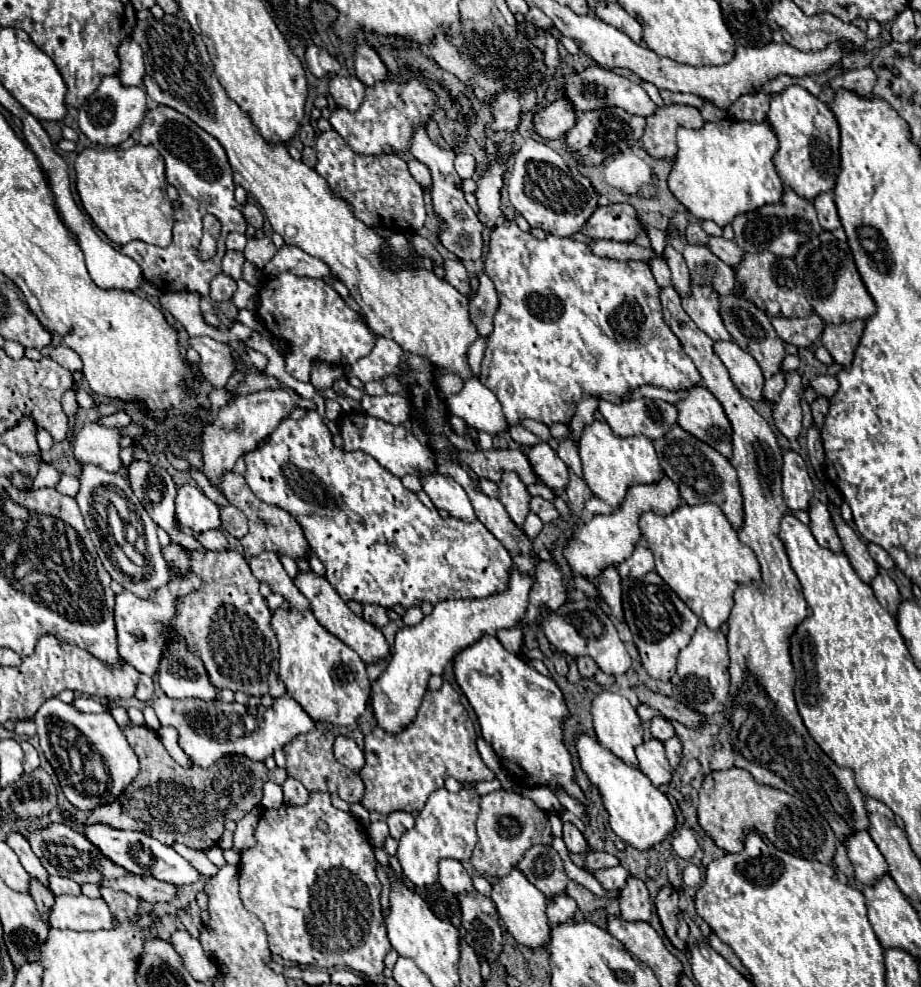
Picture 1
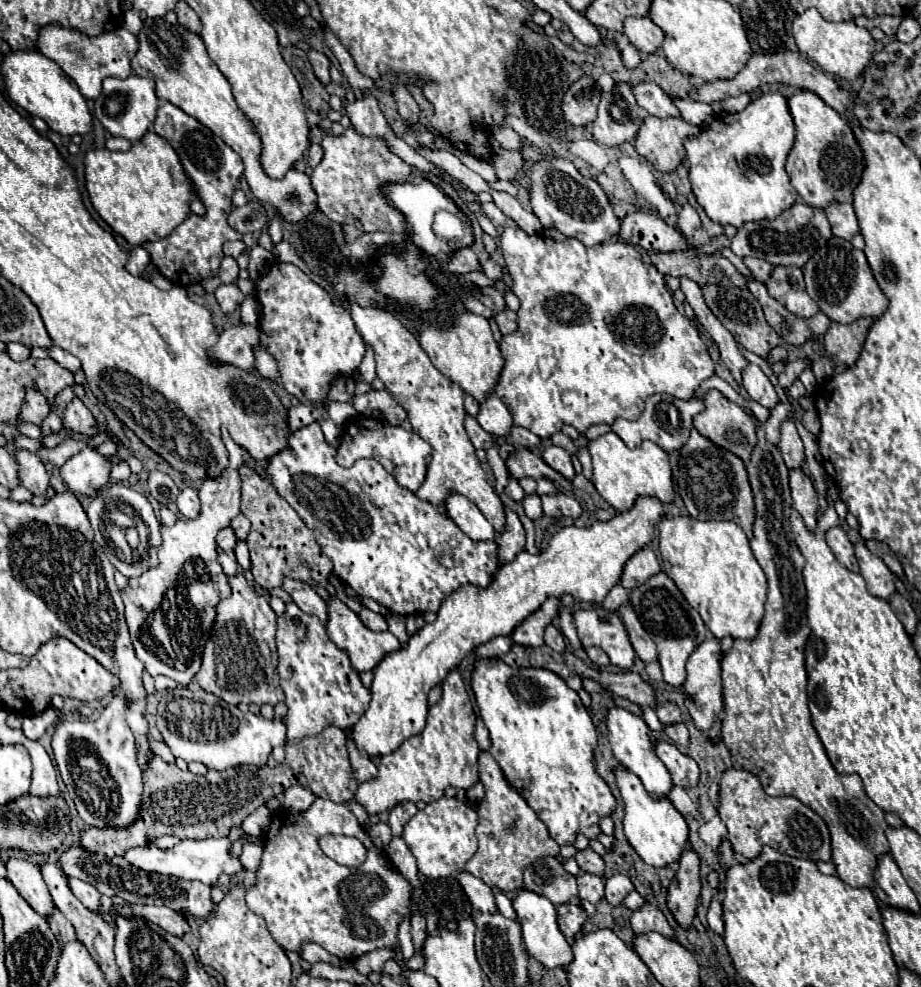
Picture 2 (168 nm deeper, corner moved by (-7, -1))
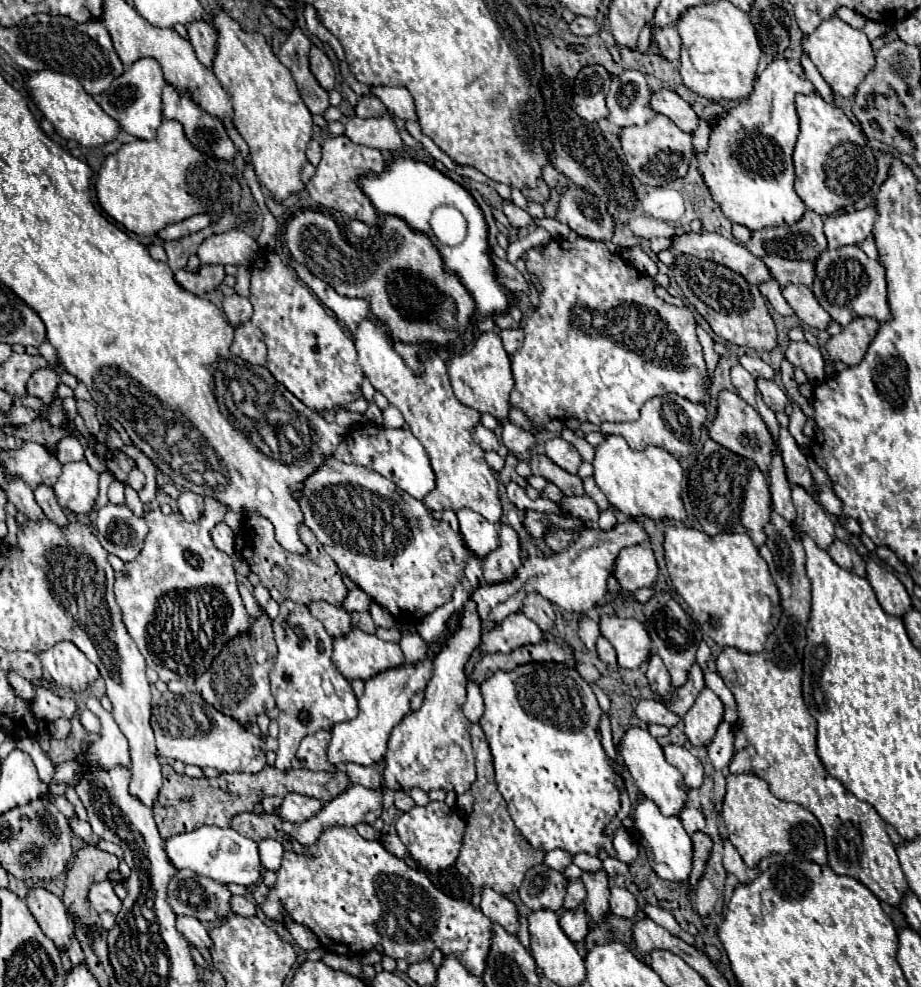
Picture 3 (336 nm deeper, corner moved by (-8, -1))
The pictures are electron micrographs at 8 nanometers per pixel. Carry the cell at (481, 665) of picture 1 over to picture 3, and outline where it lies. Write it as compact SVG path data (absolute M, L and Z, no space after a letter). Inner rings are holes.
M531 662L531 664L523 664L521 668L513 670L513 672L497 672L493 674L493 678L485 680L481 684L481 696L485 700L485 714L479 720L481 728L485 730L485 736L489 738L491 744L491 752L493 752L493 760L495 760L495 782L499 792L503 794L505 802L507 802L507 810L511 820L515 822L515 828L519 830L519 834L537 850L549 852L555 848L561 848L565 852L569 852L571 856L585 852L591 856L597 856L599 850L605 850L609 856L617 856L615 848L613 848L613 836L605 834L607 824L615 818L615 814L621 808L621 792L619 792L619 774L615 774L613 766L609 764L609 758L601 746L601 736L599 736L599 720L601 720L601 708L597 704L597 698L591 690L591 686L587 684L587 680L583 680L579 676L579 672L573 666L567 664L555 664L555 662Z

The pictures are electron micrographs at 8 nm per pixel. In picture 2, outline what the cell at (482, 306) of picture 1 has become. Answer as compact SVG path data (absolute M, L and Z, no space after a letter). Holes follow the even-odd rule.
M504 308L504 310L496 312L496 314L494 314L494 320L496 320L502 336L504 336L504 334L510 334L512 330L516 330L516 314L514 314L510 308Z

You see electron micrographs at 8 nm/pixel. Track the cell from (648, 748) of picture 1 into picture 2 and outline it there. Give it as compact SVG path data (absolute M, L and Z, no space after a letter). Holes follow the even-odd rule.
M658 742L656 744L656 756L668 768L674 786L690 788L690 786L698 784L698 776L700 776L698 764L692 758L688 758L686 754L682 754L674 744Z

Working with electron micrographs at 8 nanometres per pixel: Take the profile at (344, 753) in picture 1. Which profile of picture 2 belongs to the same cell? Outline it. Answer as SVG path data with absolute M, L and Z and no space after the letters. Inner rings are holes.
M348 738L348 752L350 752L352 770L354 770L356 778L358 778L358 782L366 782L366 780L370 780L370 778L376 776L376 772L378 772L376 764L356 748L356 744L354 744L352 738Z

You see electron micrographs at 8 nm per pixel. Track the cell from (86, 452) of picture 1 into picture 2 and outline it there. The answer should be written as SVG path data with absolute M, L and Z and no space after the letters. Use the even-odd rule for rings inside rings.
M86 446L60 468L64 484L78 496L92 496L96 490L104 488L108 484L110 470L112 460L100 454L94 446Z

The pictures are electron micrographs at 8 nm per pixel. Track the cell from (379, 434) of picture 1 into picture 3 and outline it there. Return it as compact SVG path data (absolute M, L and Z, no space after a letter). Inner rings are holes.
M367 424L363 428L351 430L341 442L341 446L337 446L333 456L341 462L359 464L389 478L397 488L401 488L417 500L423 500L435 488L435 472L431 468L429 456L421 442L411 434L411 430L387 430Z

